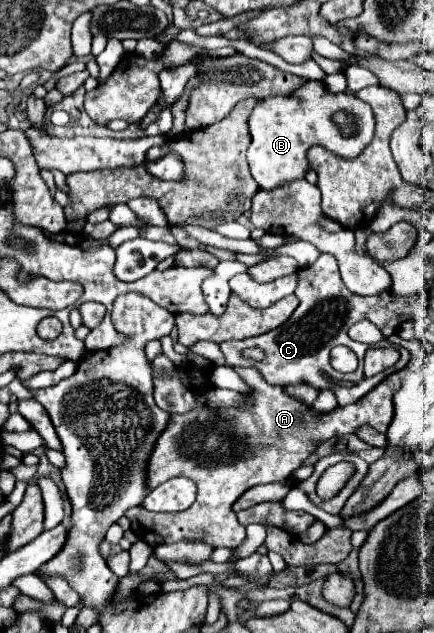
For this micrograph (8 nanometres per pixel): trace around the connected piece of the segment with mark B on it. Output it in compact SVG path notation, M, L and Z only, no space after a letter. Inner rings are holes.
M309 79L309 81L305 81L305 85L301 85L301 89L297 89L297 93L293 93L293 97L267 97L267 99L263 99L253 109L253 113L249 117L249 129L251 129L251 139L253 139L251 147L247 151L247 161L249 161L249 167L251 167L251 175L255 177L259 187L273 189L281 183L301 179L305 175L305 171L309 169L305 153L311 145L325 145L329 151L339 153L341 157L347 157L347 159L357 157L373 139L375 119L373 119L371 107L365 105L355 95L351 95L351 93L331 93L323 81ZM337 111L347 111L355 119L353 121L353 125L355 125L353 135L343 135L343 129L333 121L333 115Z

